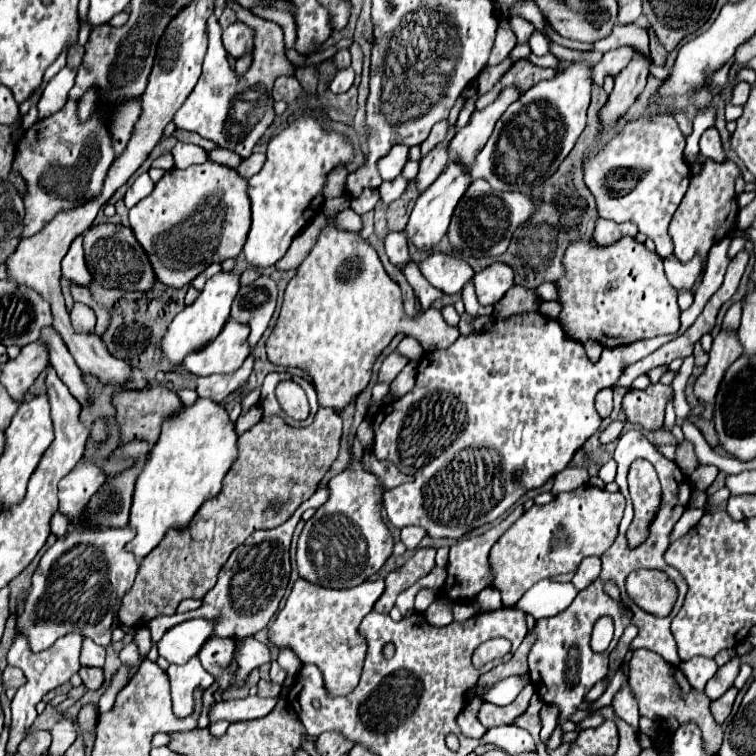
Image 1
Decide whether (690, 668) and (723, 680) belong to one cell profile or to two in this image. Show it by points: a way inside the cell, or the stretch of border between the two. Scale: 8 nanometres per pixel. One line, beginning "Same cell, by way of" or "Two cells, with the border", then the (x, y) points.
Two cells, with the border (704, 692), (706, 683), (708, 683), (708, 681), (710, 681), (710, 679), (714, 677), (714, 675), (718, 672), (719, 668)

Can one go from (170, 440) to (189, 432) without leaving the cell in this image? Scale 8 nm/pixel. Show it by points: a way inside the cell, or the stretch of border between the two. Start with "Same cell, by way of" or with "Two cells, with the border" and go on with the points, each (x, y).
Same cell, by way of (179, 435)

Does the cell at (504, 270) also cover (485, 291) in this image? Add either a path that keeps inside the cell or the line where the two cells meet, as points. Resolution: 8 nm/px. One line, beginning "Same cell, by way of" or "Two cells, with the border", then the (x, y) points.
Same cell, by way of (492, 276)

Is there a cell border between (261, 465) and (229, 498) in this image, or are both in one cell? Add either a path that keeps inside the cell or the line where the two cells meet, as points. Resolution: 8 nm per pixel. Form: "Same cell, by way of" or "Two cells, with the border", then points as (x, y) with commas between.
Same cell, by way of (244, 480)

